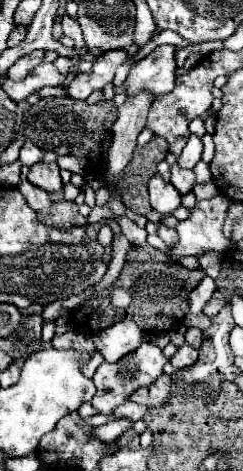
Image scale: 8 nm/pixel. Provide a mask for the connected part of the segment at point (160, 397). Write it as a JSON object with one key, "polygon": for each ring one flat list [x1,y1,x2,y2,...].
{"polygon":[[161,374,161,378,153,386,145,386,143,390,133,392,133,402,143,404,143,406,163,406,169,402,169,392,171,392,171,378,167,374]]}

